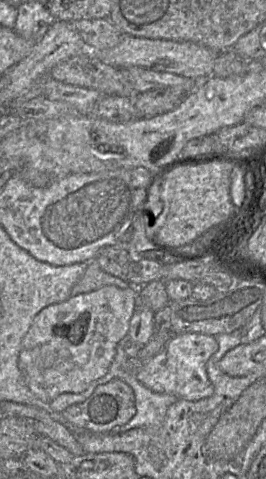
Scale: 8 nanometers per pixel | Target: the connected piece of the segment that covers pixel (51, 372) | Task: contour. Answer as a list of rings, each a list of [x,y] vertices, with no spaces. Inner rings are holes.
[[[107,285],[53,304],[37,317],[23,341],[19,355],[19,368],[25,383],[37,398],[43,403],[50,403],[61,394],[81,393],[108,373],[117,345],[128,334],[131,317],[139,306],[139,288]]]

